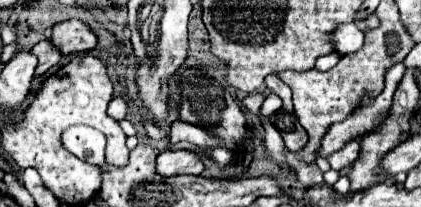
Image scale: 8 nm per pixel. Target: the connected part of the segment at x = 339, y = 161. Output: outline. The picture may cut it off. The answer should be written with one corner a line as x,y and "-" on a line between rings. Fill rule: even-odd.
346,144
344,148
332,152
330,158
328,158
330,166
332,166
334,170
342,170
344,166
352,164
352,162
358,158
358,148
360,148
358,144

